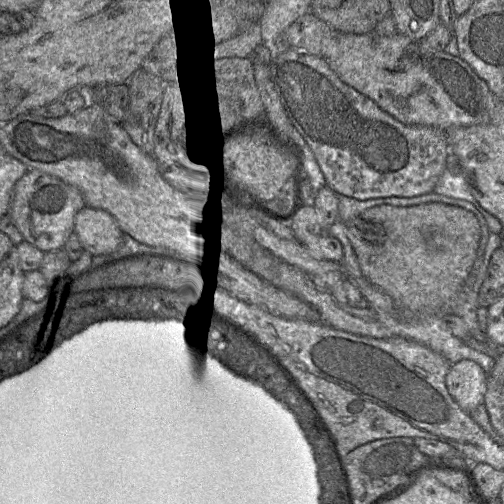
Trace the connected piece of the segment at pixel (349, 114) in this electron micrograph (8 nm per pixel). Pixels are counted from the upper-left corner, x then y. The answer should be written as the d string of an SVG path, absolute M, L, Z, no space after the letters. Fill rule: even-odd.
M290 47L277 57L271 55L268 65L270 77L289 120L312 149L326 185L337 194L366 200L391 196L413 197L434 190L446 169L450 153L446 131L401 123L372 99L343 82L321 56Z

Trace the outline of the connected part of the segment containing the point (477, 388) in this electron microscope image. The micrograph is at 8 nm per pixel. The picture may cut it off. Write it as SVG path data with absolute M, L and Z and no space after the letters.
M474 361L453 363L446 376L448 392L457 404L470 413L485 400L488 374Z

